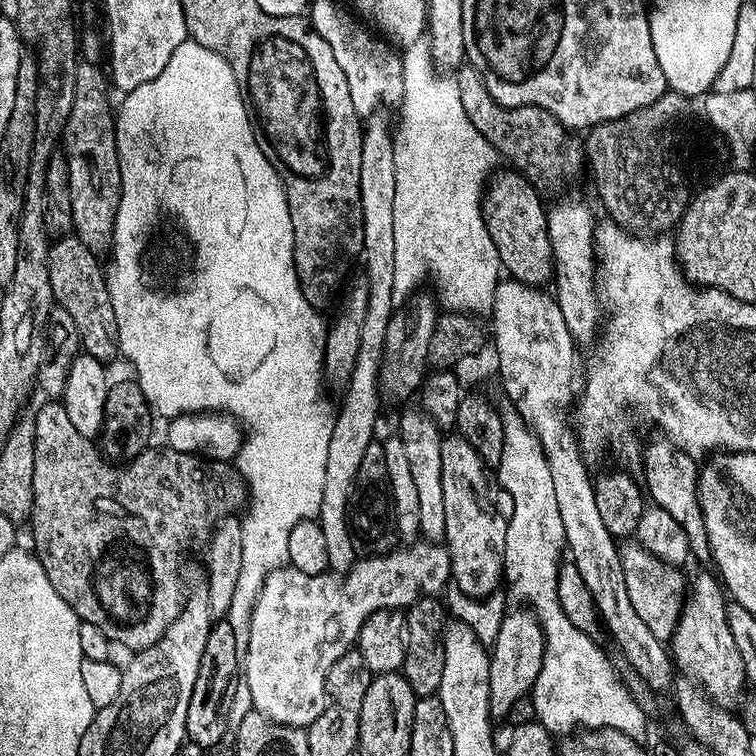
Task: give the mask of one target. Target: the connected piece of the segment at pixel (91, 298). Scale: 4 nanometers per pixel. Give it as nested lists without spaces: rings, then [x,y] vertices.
[[[69,234],[53,239],[48,250],[48,269],[52,299],[74,322],[80,331],[80,343],[87,355],[108,362],[118,352],[116,343],[116,319],[110,306],[108,287],[104,281],[105,269],[96,261],[97,253],[80,241],[79,236]]]

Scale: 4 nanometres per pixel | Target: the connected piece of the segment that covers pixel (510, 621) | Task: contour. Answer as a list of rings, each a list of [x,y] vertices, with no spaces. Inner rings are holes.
[[[517,607],[517,612],[505,611],[502,626],[498,626],[498,638],[490,646],[490,714],[493,718],[507,717],[512,708],[531,693],[534,682],[538,678],[538,670],[542,670],[544,661],[544,631],[536,620],[536,613],[527,607]]]

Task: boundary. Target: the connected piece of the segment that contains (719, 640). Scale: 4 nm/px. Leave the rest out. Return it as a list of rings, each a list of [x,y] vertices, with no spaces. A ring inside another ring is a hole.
[[[711,571],[691,577],[686,588],[686,599],[670,641],[670,656],[675,667],[681,668],[687,679],[702,685],[715,704],[735,709],[746,692],[746,671],[741,652],[737,649],[727,625],[726,592],[721,581]]]

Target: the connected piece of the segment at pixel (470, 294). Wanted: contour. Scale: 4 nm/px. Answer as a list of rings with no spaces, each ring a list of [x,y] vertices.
[[[417,38],[414,46],[403,49],[403,66],[402,66],[402,98],[398,105],[400,111],[400,129],[395,129],[394,143],[396,153],[394,154],[394,166],[396,167],[396,181],[394,182],[394,290],[397,297],[403,298],[407,292],[412,292],[427,276],[432,276],[436,283],[436,292],[440,295],[443,306],[449,312],[466,312],[469,314],[487,313],[490,308],[490,284],[480,280],[480,272],[488,268],[488,252],[490,256],[490,241],[488,238],[488,227],[482,219],[482,204],[479,199],[472,200],[472,188],[477,190],[483,189],[487,185],[490,177],[497,171],[498,153],[493,144],[486,142],[478,130],[474,130],[474,122],[466,118],[466,110],[462,110],[462,98],[458,98],[458,82],[455,75],[437,68],[436,63],[432,61],[432,51],[430,42],[427,38]]]

